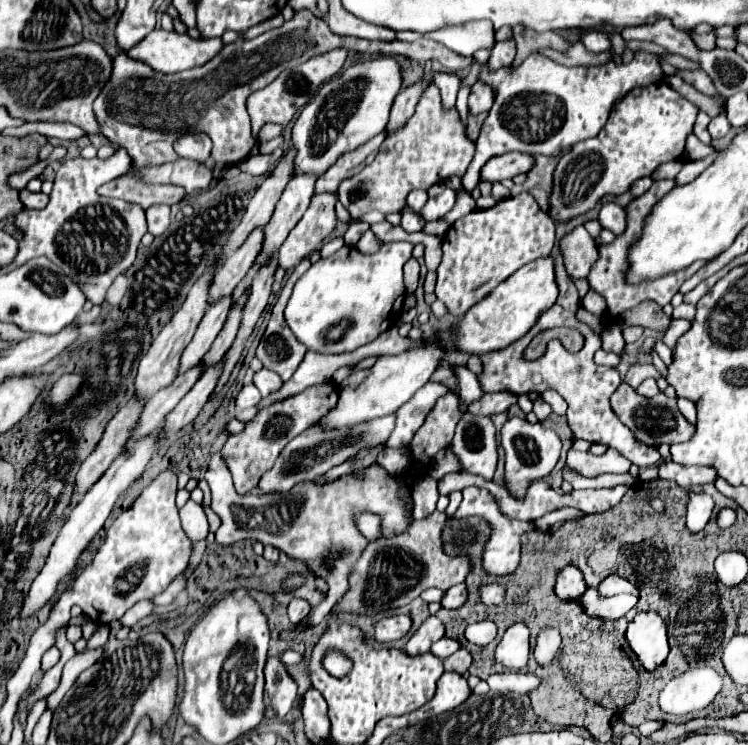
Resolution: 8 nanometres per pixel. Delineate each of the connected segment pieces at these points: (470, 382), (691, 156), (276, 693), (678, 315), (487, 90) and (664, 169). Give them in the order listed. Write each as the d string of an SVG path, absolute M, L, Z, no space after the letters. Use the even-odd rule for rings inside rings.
M464 365L454 367L456 377L460 379L460 391L462 391L462 399L470 405L474 399L480 399L484 393L480 389L480 383L476 381L476 375L472 371L468 371Z
M694 133L688 137L688 141L686 141L686 157L688 157L688 161L706 159L712 153L714 153L714 147L706 147L704 143L700 143Z
M280 657L268 659L264 675L266 675L266 693L270 697L270 705L272 705L274 713L282 719L294 707L298 687L286 673Z
M682 303L680 307L676 307L676 309L674 309L674 313L672 313L672 319L688 319L688 321L692 321L692 319L694 319L694 313L696 313L694 305Z
M478 81L472 91L470 91L470 97L468 97L468 111L470 115L480 115L480 113L488 113L490 107L492 107L492 101L494 101L494 91L490 85Z
M670 161L666 165L660 165L654 173L652 179L674 179L678 175L678 171L682 169L682 161Z

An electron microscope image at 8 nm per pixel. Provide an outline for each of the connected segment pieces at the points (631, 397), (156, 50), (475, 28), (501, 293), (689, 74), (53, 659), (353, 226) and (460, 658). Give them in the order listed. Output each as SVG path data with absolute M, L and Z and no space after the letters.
M622 383L614 395L610 397L610 405L612 405L612 411L616 413L616 417L636 435L638 441L646 443L646 445L662 445L662 443L668 443L668 445L674 445L674 443L682 443L682 441L688 441L694 433L694 425L690 425L684 415L678 411L676 407L676 399L668 399L668 397L654 397L654 399L648 399L648 397L640 397L630 385Z
M154 29L138 45L128 49L126 55L132 57L132 59L138 59L142 63L148 63L152 69L156 69L160 73L176 73L176 71L184 71L184 69L192 69L192 67L204 65L220 49L222 49L222 41L220 39L190 39L188 35L180 35L176 31Z
M476 21L468 25L448 25L444 29L426 33L424 37L464 57L474 55L474 51L478 49L494 47L494 29L490 21Z
M542 257L540 261L530 261L462 317L458 327L460 351L468 355L482 355L508 347L510 343L524 337L532 329L532 325L536 325L538 317L556 303L556 297L558 285L554 275L554 259Z
M678 71L678 75L686 83L690 83L694 89L698 89L700 93L710 95L710 97L722 97L720 93L716 93L716 87L712 85L712 79L704 71Z
M56 646L51 647L42 657L41 671L45 673L51 669L60 659L60 652Z
M360 221L350 223L350 227L348 227L346 235L344 235L346 245L356 245L356 241L360 239L360 235L362 235L364 231L368 231L368 229L370 229L370 225L368 225L368 223L360 223Z
M458 649L456 653L452 653L450 657L444 659L444 669L446 671L456 671L456 673L462 675L464 671L468 671L470 663L472 663L472 655L466 649Z

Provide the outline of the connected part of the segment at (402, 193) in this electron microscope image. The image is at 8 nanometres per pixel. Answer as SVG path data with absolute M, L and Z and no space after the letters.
M430 85L404 127L388 133L376 159L360 173L340 183L338 199L352 219L358 219L362 213L372 209L384 215L398 213L406 207L406 197L412 189L430 189L432 185L442 183L452 175L462 177L474 157L474 149L476 145L464 133L458 111L450 109L444 113L440 91L436 85Z

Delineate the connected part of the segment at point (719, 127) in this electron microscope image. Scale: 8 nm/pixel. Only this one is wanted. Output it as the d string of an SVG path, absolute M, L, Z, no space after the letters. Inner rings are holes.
M720 113L720 115L712 117L712 121L710 121L710 125L708 125L708 131L710 131L710 137L712 137L712 139L724 137L724 135L730 131L730 123L728 123L726 115Z

